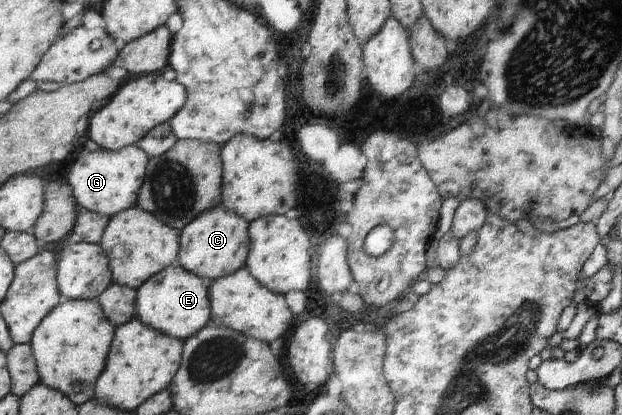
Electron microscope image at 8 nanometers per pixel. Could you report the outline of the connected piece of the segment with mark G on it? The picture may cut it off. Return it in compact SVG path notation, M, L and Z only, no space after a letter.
M136 145L129 146L123 151L83 150L72 167L67 182L73 186L79 207L113 218L138 206L140 191L147 180L150 162L148 154Z

